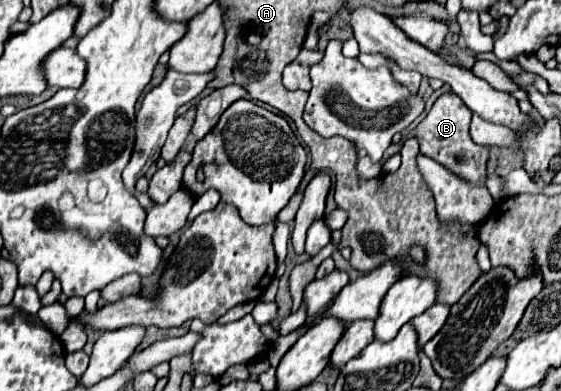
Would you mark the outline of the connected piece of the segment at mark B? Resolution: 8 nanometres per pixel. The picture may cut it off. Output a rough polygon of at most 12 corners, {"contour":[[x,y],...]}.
{"contour":[[437,97],[417,135],[421,153],[485,185],[489,147],[469,137],[471,111]]}

